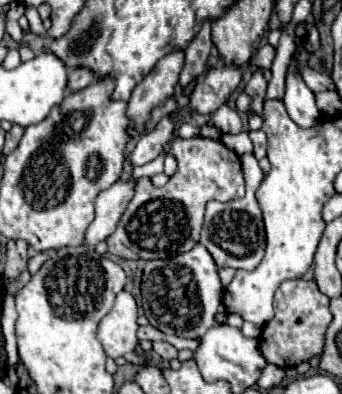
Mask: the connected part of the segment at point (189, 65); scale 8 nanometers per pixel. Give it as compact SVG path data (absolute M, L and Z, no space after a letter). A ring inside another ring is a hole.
M204 21L202 23L202 29L196 33L196 37L184 49L186 61L184 61L184 69L180 73L180 85L182 87L186 87L194 77L198 77L200 73L206 71L206 63L208 63L210 49L212 49L210 21Z

